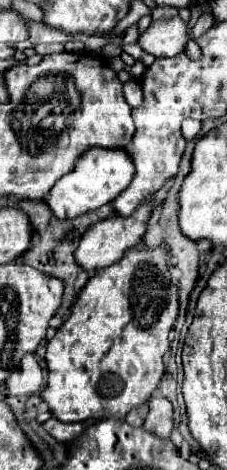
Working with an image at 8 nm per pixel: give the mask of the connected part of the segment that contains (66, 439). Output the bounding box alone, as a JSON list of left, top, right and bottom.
[43,417,89,443]

